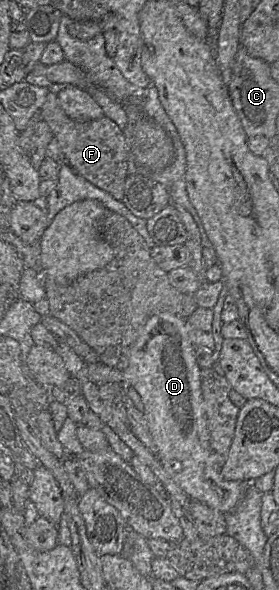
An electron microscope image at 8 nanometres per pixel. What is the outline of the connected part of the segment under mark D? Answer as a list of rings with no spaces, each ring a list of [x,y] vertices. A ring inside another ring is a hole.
[[[160,312],[148,318],[122,373],[125,381],[141,397],[156,456],[166,473],[190,500],[204,503],[223,514],[232,510],[251,483],[226,480],[219,471],[219,460],[209,442],[201,368],[197,363],[195,345],[186,331],[185,319],[171,312]]]

